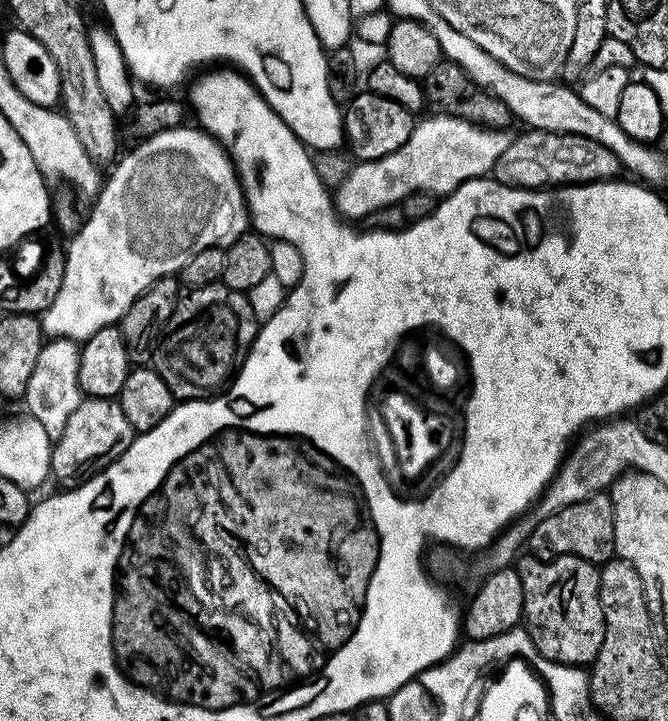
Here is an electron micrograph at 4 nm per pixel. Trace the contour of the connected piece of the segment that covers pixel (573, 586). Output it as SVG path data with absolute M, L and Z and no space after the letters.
M524 554L515 570L522 578L522 624L537 650L547 660L557 660L560 664L592 665L598 658L598 650L602 650L604 637L600 568L577 556L541 560L539 556Z

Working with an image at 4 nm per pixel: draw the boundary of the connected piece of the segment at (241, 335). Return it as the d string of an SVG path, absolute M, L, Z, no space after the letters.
M222 282L193 288L176 302L165 336L155 345L154 367L177 401L207 400L240 371L257 331L258 321L245 293L230 290Z

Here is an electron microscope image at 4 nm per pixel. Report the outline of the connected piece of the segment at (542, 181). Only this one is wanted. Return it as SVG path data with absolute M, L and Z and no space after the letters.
M524 130L520 137L511 139L502 150L502 158L494 162L491 179L499 184L511 184L514 188L544 190L549 186L592 184L595 180L611 180L619 177L622 165L606 146L590 138L573 133Z

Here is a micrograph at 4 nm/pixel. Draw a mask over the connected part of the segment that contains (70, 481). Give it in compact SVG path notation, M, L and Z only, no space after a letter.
M84 398L81 399L78 410L70 414L70 422L66 422L66 430L62 430L62 438L54 441L52 446L51 479L57 480L61 489L67 490L85 484L94 478L103 468L110 466L132 445L134 433L130 422L126 422L126 414L122 414L122 406L112 398Z

